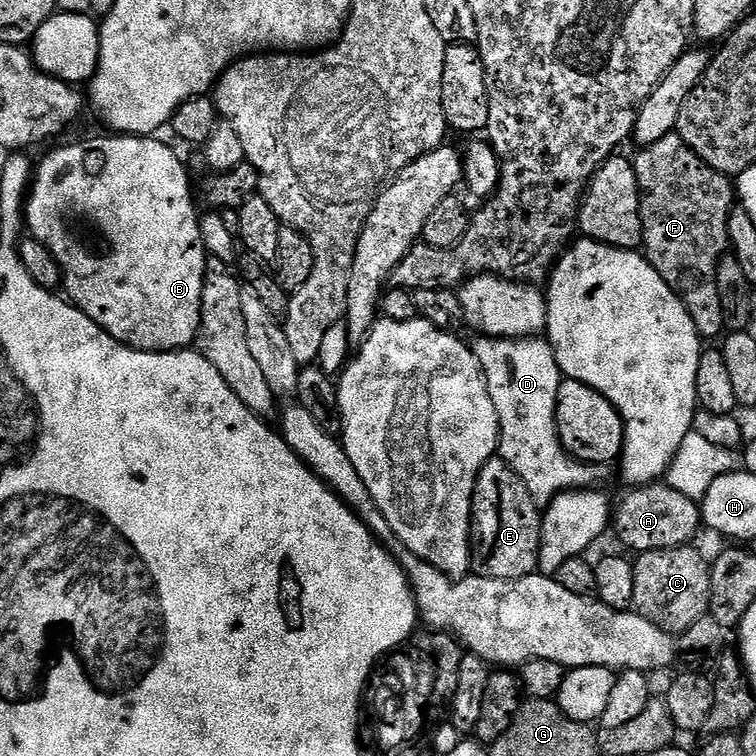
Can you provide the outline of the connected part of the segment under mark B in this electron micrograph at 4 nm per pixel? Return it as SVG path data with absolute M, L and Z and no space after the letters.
M104 134L101 140L84 140L81 144L68 144L65 148L56 148L41 164L37 163L26 197L26 228L31 239L42 242L60 267L62 288L67 299L80 311L87 314L102 331L110 334L127 348L137 348L139 352L178 352L188 350L196 343L200 332L200 315L202 314L202 290L204 276L208 272L209 252L204 248L202 230L200 229L201 213L196 212L192 201L194 184L188 181L189 169L184 169L182 161L176 157L172 148L167 148L162 141L152 136L129 136L127 134Z

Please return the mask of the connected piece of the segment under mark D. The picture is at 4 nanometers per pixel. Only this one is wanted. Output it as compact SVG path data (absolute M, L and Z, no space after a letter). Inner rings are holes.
M480 336L477 344L471 349L478 358L482 370L486 374L486 382L490 390L490 398L494 398L494 410L498 410L500 423L500 443L498 445L499 459L505 460L522 478L526 490L530 490L530 498L538 506L547 506L555 496L573 490L592 490L608 476L609 465L585 464L576 459L560 444L560 435L556 429L556 403L562 373L552 345L544 338L521 338L518 340L502 340L499 336Z

